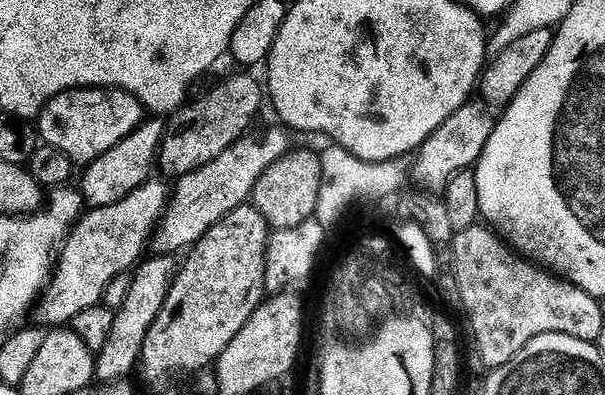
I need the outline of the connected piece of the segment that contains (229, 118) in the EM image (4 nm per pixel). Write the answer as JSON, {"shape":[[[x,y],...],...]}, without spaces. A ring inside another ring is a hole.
{"shape":[[[238,72],[226,78],[215,90],[210,90],[199,102],[186,106],[178,115],[169,119],[166,136],[162,139],[156,159],[157,169],[163,170],[171,180],[183,178],[186,174],[212,164],[220,152],[228,152],[232,144],[247,137],[250,125],[264,102],[264,86],[253,78],[253,73]],[[174,118],[174,119],[173,119]]]}

